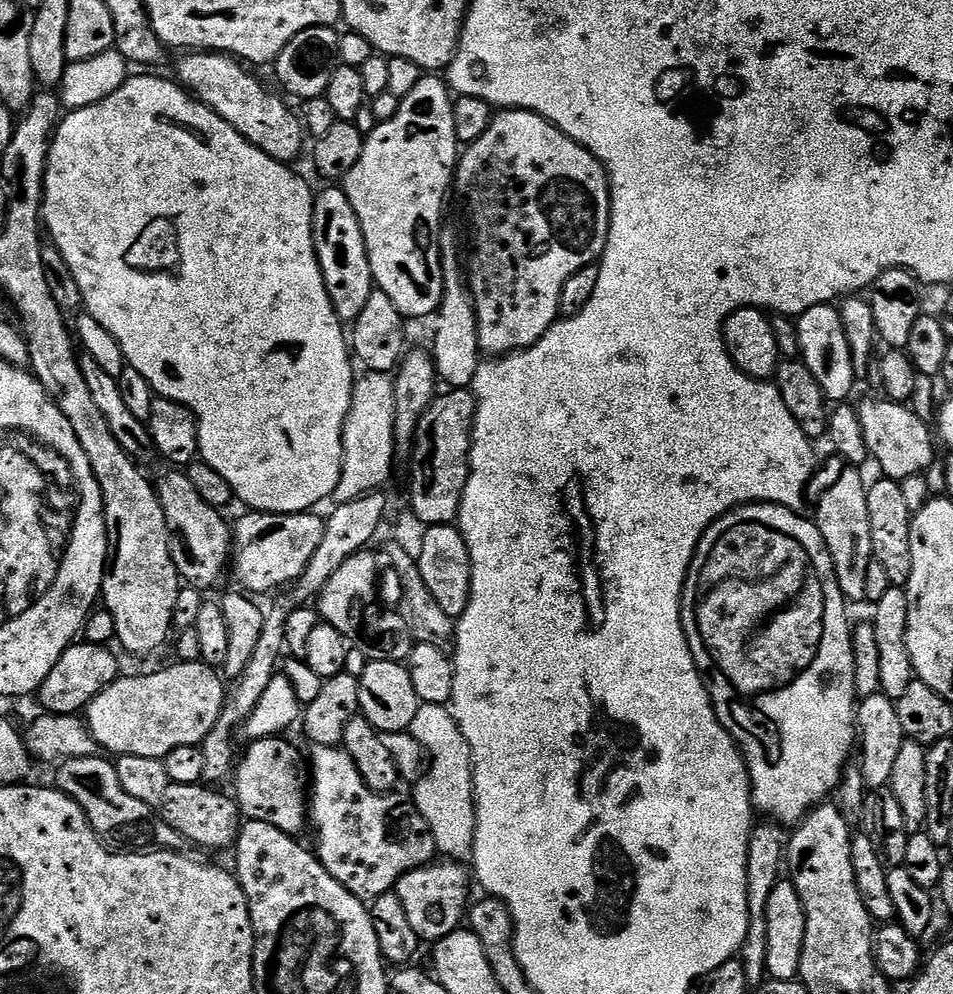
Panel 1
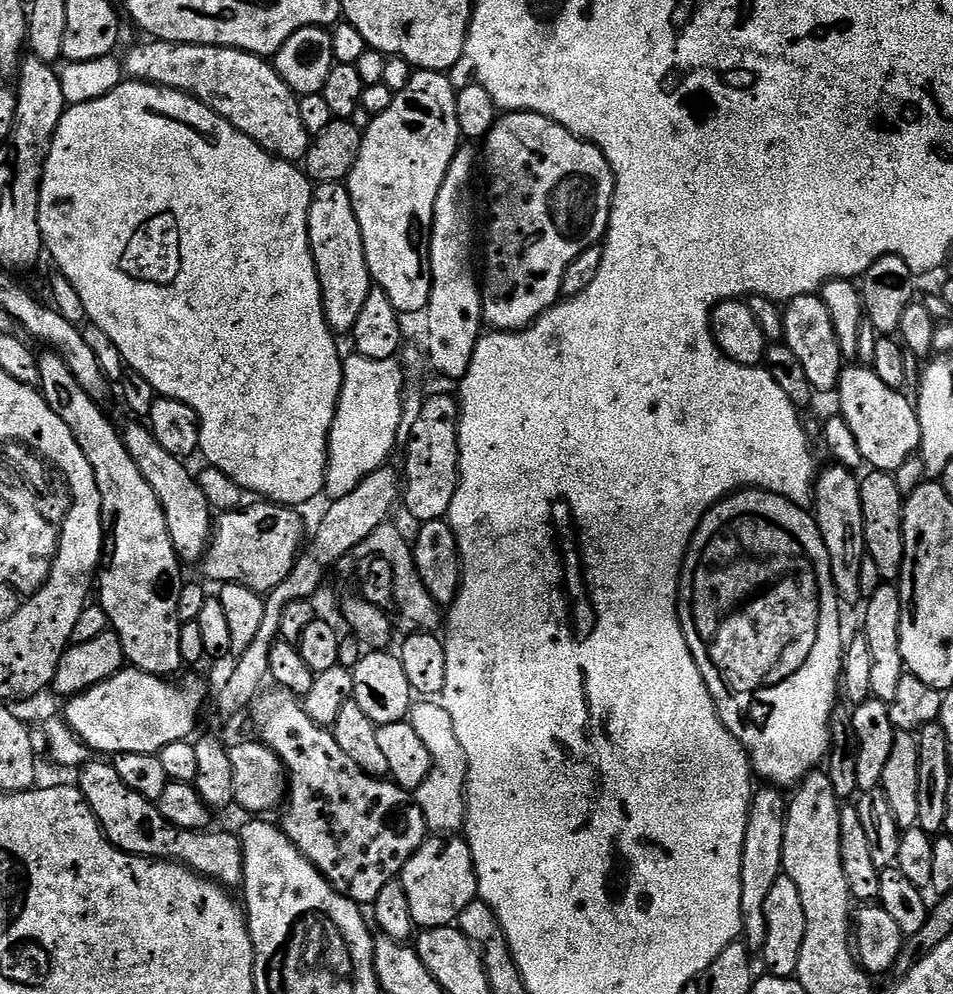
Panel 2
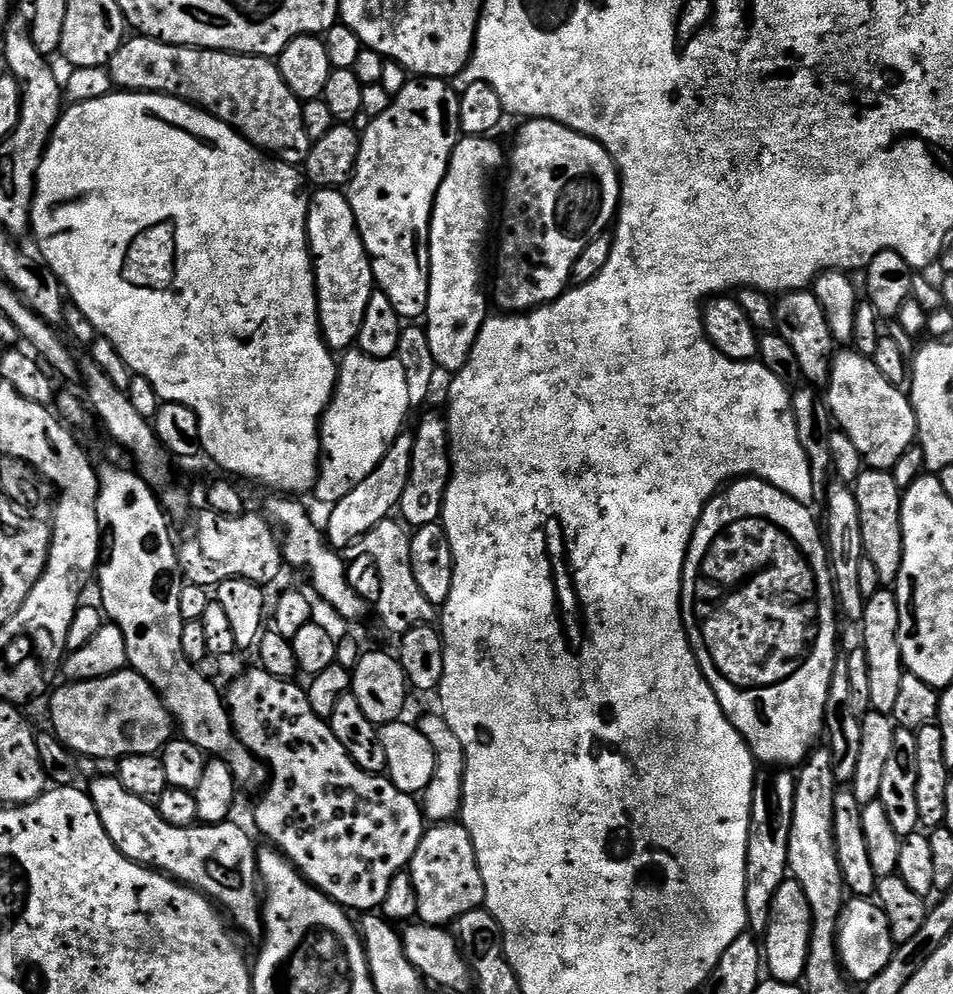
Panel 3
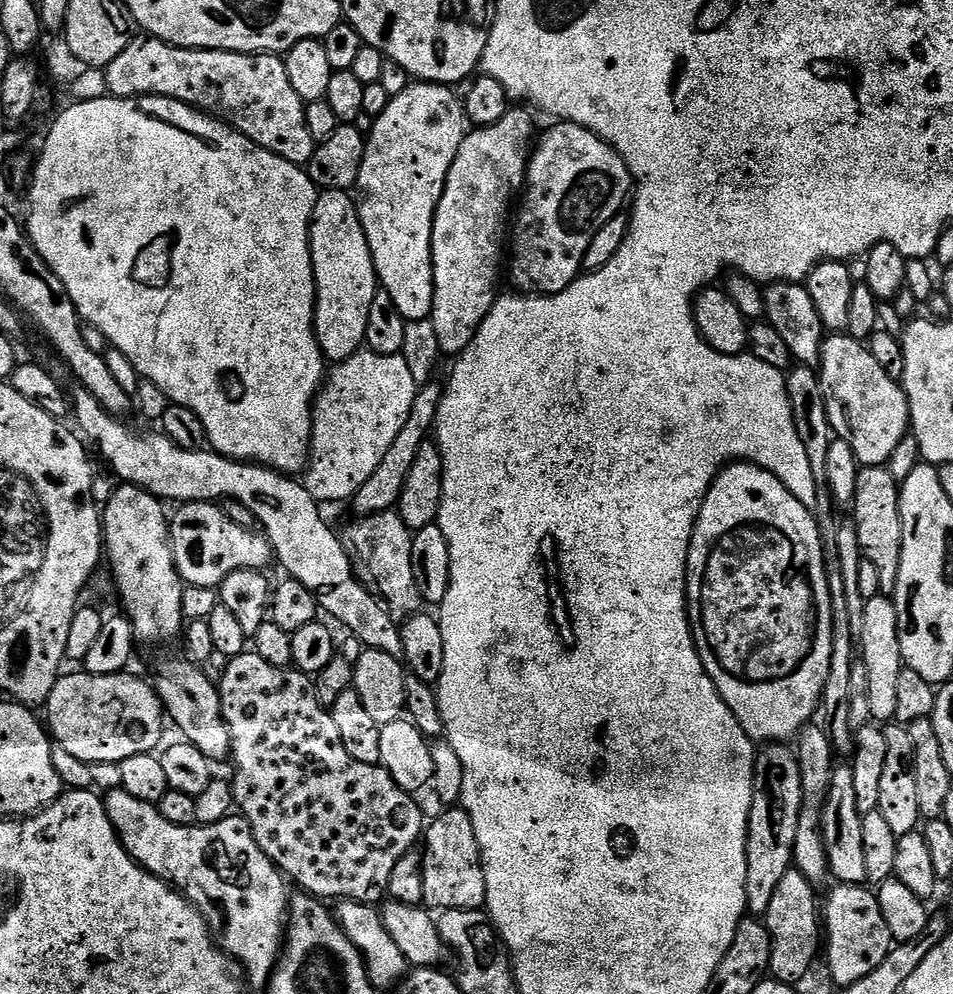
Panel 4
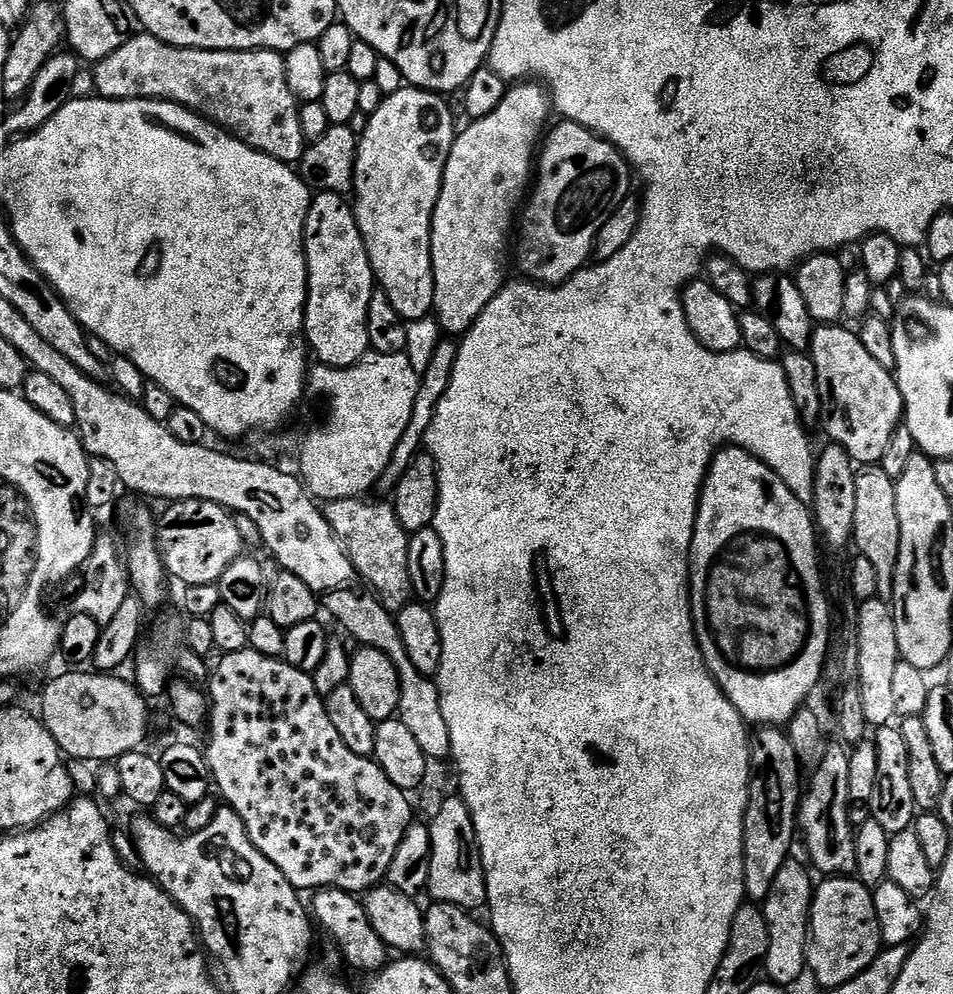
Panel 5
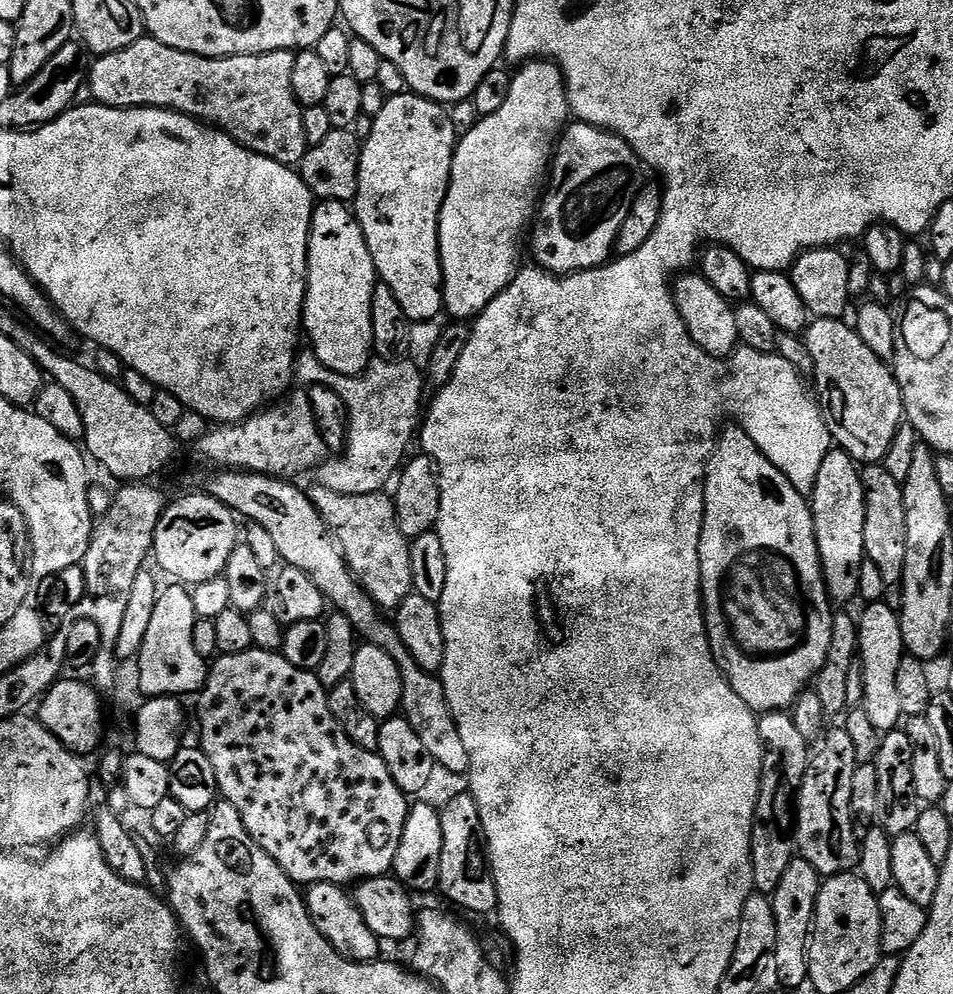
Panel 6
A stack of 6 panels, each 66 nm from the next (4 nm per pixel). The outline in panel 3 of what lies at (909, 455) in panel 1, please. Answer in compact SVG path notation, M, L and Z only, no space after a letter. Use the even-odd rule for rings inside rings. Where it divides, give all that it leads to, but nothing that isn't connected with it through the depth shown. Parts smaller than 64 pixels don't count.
M841 349L833 357L826 386L828 404L839 423L839 429L851 438L855 448L859 450L861 461L868 468L891 471L917 441L916 411L905 391L890 383L878 370L875 359L852 350Z

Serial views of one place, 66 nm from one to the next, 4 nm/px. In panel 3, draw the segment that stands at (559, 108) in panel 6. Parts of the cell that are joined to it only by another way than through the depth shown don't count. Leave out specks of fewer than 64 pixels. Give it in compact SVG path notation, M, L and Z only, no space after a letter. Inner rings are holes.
M464 136L456 143L446 178L436 195L430 230L430 302L426 313L426 331L430 350L437 369L455 374L462 371L478 334L489 318L490 296L484 293L484 243L488 240L488 223L492 220L492 208L488 205L488 179L506 164L506 152L486 136Z

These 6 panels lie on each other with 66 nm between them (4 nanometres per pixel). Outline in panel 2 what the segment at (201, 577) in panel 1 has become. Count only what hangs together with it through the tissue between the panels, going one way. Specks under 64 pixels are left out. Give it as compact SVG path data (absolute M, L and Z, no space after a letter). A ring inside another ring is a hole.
M140 422L132 423L136 424L122 428L124 445L130 458L134 458L134 466L142 470L142 478L146 478L162 506L176 555L185 565L192 564L195 560L196 563L203 561L214 531L214 516L202 494L199 479L193 473L192 476L188 473L188 468L184 465L187 463L181 457L170 454L170 450L162 450L162 442L154 438L151 427Z

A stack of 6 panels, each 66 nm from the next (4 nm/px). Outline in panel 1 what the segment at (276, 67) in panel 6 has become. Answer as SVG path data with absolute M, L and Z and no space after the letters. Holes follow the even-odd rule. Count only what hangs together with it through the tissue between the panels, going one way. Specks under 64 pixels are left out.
M196 50L181 56L184 57L176 68L175 79L195 99L213 108L223 120L230 122L230 126L234 126L242 138L258 146L258 150L270 154L270 158L285 162L292 162L303 150L306 133L300 124L299 115L279 91L271 92L254 73L247 72L252 70L245 67L237 57L207 50Z

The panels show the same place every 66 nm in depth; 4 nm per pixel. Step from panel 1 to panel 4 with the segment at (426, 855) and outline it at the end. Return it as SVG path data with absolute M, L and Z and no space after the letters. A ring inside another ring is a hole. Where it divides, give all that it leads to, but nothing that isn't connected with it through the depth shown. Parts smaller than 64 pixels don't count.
M254 650L233 656L225 664L218 687L232 739L230 760L236 763L236 777L231 777L230 783L235 807L252 827L258 846L309 896L324 902L357 900L379 905L385 899L394 866L417 847L416 839L425 831L426 819L412 801L415 799L403 792L382 766L358 762L346 754L338 726L334 726L331 711L321 704L311 675L292 666L270 666Z

